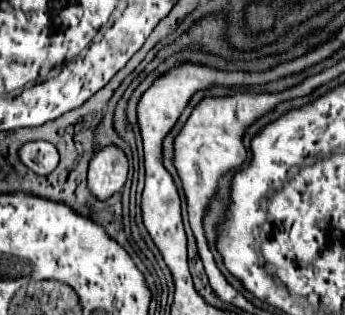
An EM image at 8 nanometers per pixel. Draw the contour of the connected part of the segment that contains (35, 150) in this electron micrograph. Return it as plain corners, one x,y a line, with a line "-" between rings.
36,140
20,146
20,162
36,174
50,174
58,166
58,150
50,142

